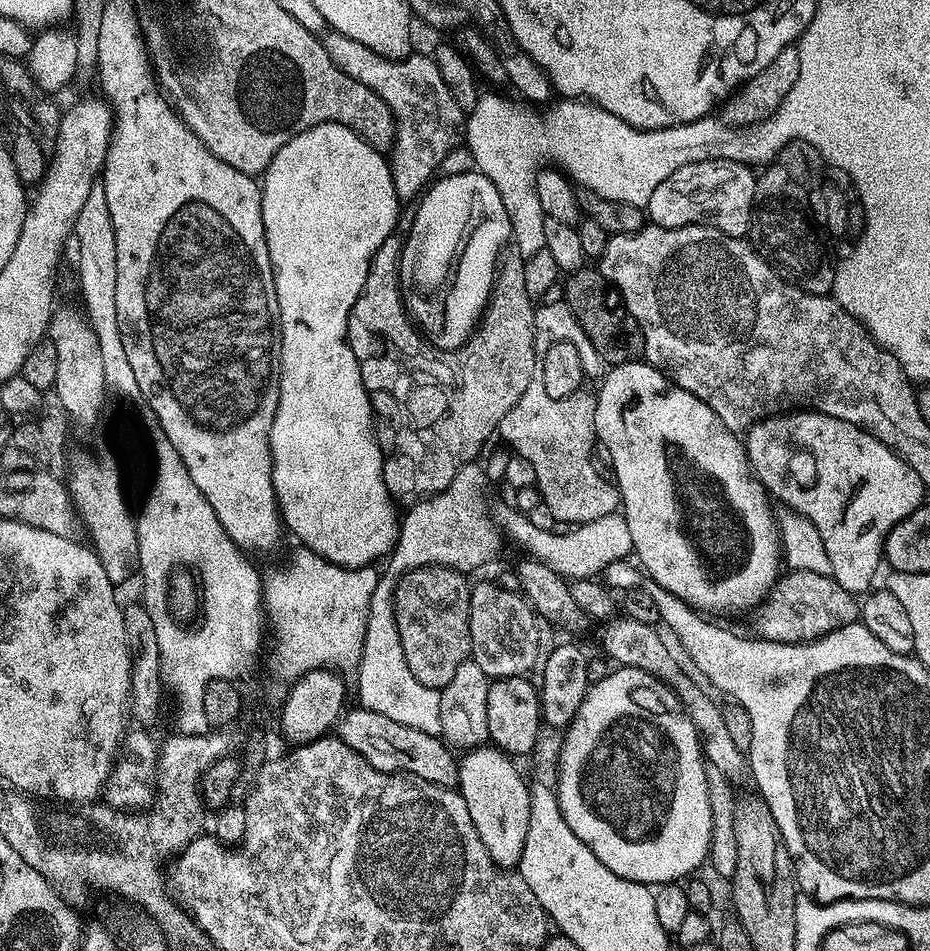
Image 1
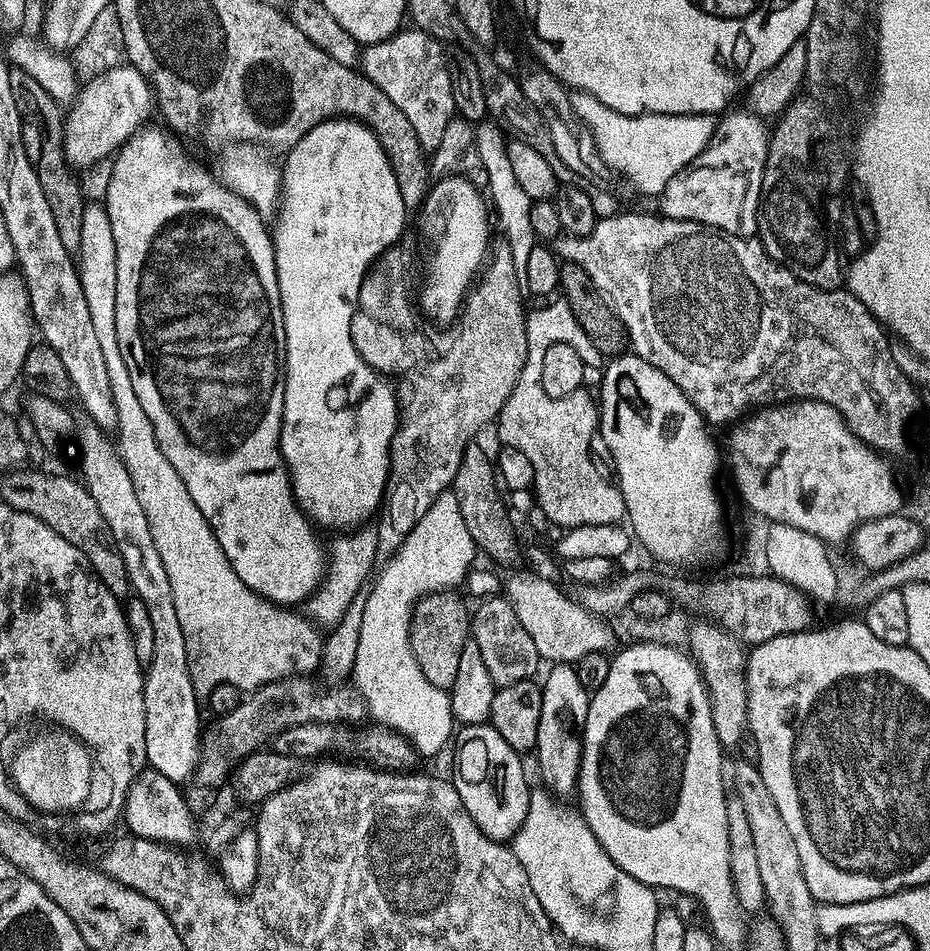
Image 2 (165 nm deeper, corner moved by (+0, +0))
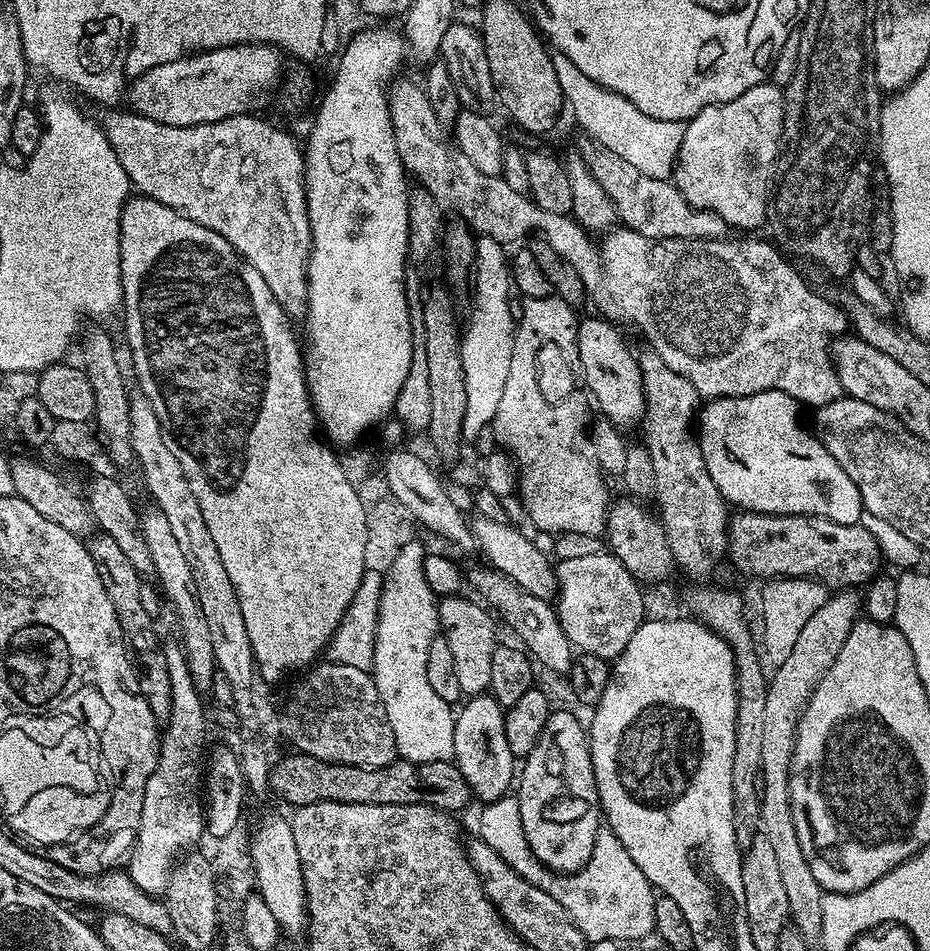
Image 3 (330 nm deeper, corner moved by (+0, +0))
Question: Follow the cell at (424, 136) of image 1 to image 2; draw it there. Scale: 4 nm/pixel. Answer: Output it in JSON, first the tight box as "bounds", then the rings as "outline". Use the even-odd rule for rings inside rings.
{"bounds":[361,27,457,150],"outline":[[[409,27],[377,44],[369,44],[363,49],[361,57],[362,75],[402,114],[406,114],[410,126],[414,126],[414,134],[418,134],[418,142],[426,150],[434,150],[438,142],[442,142],[446,126],[457,115],[454,94],[452,93],[452,73],[449,61],[444,60],[445,45],[430,35],[421,32],[416,27]]]}

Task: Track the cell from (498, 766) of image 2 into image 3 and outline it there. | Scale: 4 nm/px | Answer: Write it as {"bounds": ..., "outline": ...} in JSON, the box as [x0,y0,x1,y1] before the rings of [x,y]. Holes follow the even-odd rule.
{"bounds":[454,694,518,801],"outline":[[[489,694],[469,696],[459,705],[454,722],[454,762],[462,770],[462,778],[472,787],[477,801],[500,800],[509,795],[518,764],[506,742],[505,709]]]}

